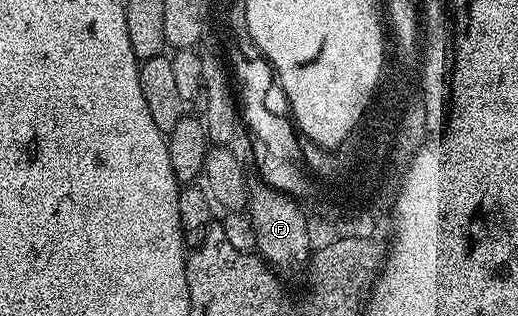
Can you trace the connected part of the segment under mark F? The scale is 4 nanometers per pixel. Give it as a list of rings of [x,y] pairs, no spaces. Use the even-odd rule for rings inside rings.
[[[262,180],[250,183],[246,213],[251,219],[251,227],[255,233],[255,250],[259,257],[280,276],[304,273],[307,270],[308,229],[299,215],[298,204],[294,197],[268,186]]]

